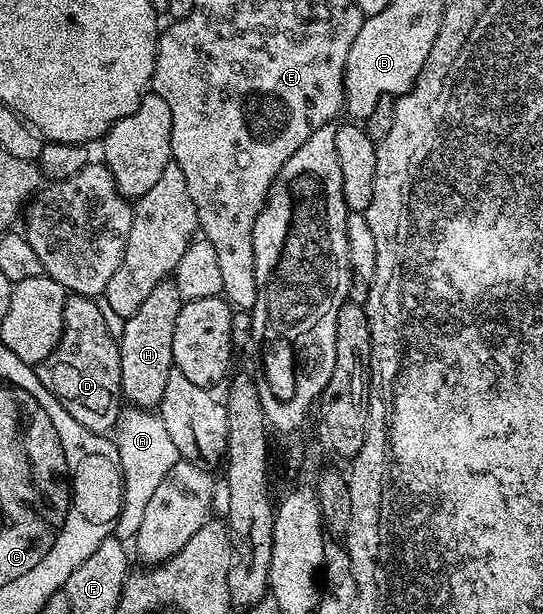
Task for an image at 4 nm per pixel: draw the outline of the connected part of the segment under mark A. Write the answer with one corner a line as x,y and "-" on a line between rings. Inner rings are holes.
125,408
117,415
115,445
121,457
121,472
125,480
125,501
121,508
120,521
135,524
141,518
151,492
159,484
162,474
167,473
179,461
175,444
163,428
160,413
149,408

